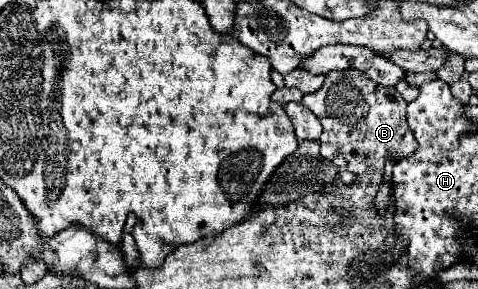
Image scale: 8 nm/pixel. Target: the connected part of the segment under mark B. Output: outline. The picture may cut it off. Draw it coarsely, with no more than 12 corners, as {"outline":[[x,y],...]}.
{"outline":[[364,71],[304,95],[320,155],[360,175],[416,151],[408,103]]}

